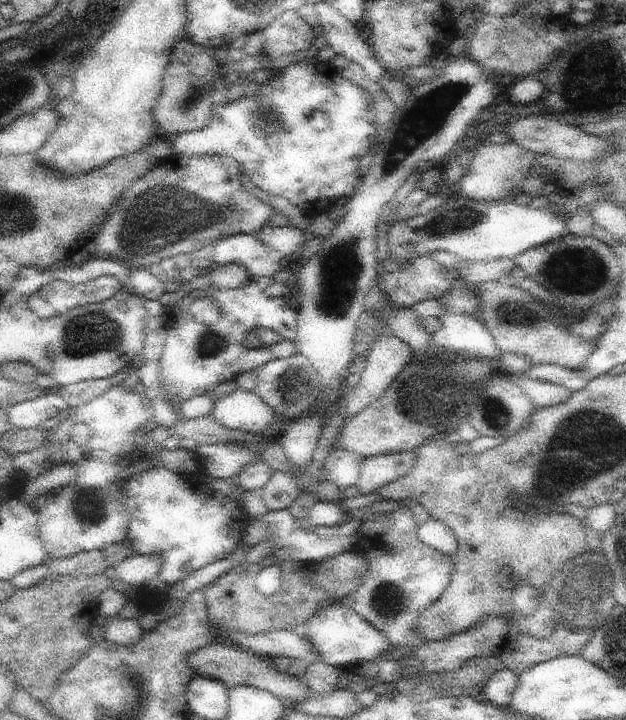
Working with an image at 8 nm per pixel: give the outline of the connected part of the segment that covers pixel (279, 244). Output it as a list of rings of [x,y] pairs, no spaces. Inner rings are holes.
[[[268,223],[257,235],[262,242],[268,243],[270,248],[276,248],[278,252],[290,256],[296,251],[301,251],[304,244],[304,234],[304,231],[291,224],[275,228]]]

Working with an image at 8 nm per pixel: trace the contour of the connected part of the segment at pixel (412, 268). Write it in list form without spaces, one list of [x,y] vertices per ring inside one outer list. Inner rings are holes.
[[[429,257],[416,259],[408,268],[380,275],[380,288],[394,306],[412,308],[426,299],[440,299],[459,278],[458,270],[446,270]]]

